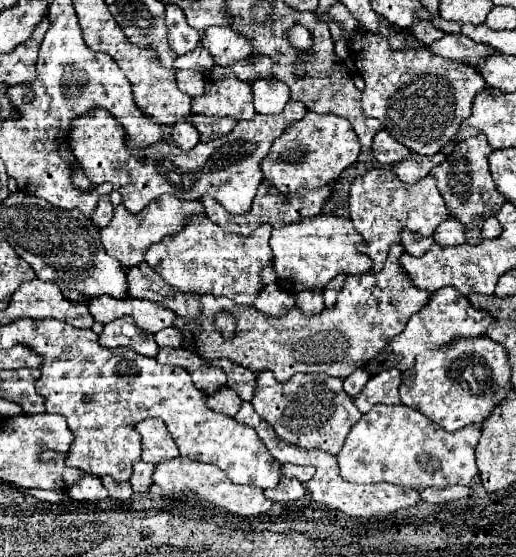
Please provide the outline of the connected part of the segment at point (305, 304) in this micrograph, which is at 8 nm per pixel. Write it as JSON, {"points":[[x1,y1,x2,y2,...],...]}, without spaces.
{"points":[[300,292,296,296,296,306,304,314,320,314,324,310,324,298,320,292]]}

